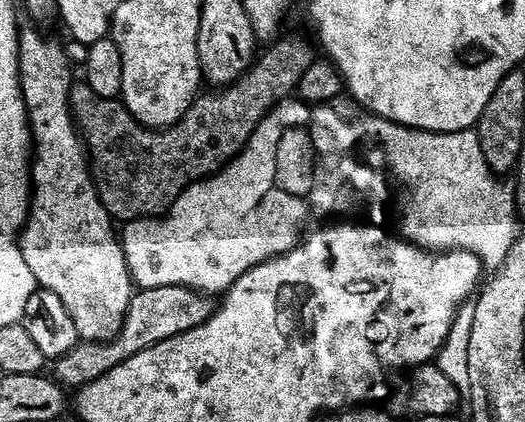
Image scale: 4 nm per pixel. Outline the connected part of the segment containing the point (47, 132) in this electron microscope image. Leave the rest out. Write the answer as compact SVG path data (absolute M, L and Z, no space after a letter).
M21 29L18 44L20 87L28 109L28 124L34 143L34 153L30 158L28 218L24 222L24 229L20 231L22 256L30 272L34 272L37 287L54 292L54 296L62 300L66 312L70 312L77 339L104 342L114 337L118 328L122 328L126 308L134 293L134 283L124 259L124 250L120 246L117 227L112 227L115 226L114 220L106 212L96 186L92 183L88 152L84 149L84 140L80 137L72 110L68 107L68 97L74 85L74 66L68 61L60 42L43 38L39 29L31 29Z

